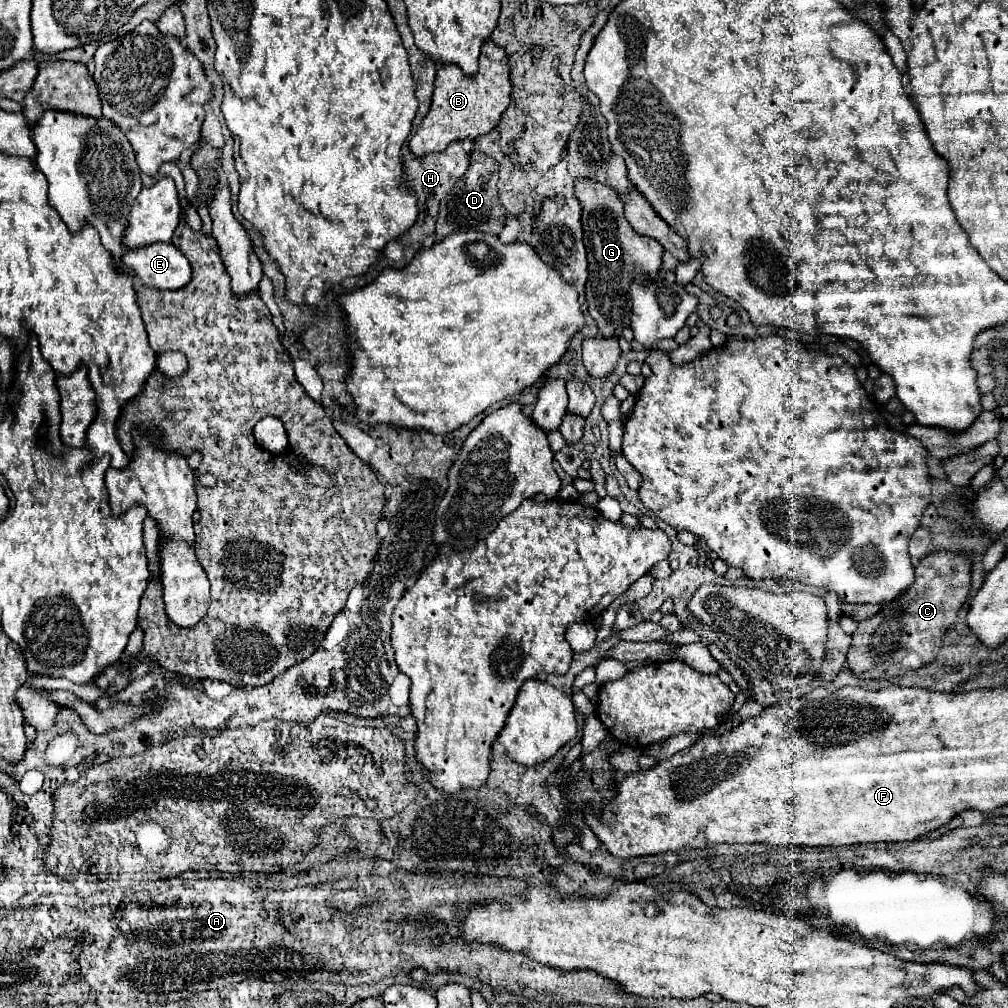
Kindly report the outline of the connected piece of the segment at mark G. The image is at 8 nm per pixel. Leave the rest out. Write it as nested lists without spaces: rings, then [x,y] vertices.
[[[580,178],[574,184],[576,200],[582,206],[582,230],[584,246],[588,252],[588,284],[586,302],[588,312],[598,324],[602,336],[620,336],[622,328],[630,324],[632,302],[628,296],[630,280],[640,272],[656,274],[662,266],[662,248],[656,240],[640,236],[624,220],[620,196],[606,184],[592,178]]]

